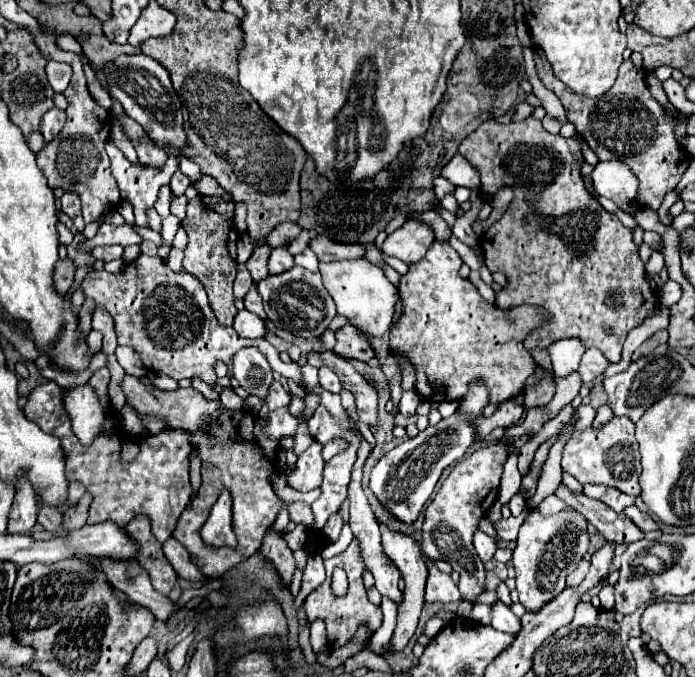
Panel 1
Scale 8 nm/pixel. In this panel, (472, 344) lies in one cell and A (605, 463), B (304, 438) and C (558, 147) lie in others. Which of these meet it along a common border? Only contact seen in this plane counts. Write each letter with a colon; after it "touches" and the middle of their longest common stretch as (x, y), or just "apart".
A: apart
B: apart
C: touches (531, 328)

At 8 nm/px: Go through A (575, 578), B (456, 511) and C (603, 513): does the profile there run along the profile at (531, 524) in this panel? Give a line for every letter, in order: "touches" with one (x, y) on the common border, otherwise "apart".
A: touches (572, 571)
B: apart
C: touches (581, 513)

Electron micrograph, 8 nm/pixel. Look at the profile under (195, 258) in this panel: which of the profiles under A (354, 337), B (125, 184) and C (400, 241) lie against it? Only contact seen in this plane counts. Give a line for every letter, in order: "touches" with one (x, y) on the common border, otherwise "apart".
A: apart
B: apart
C: apart

